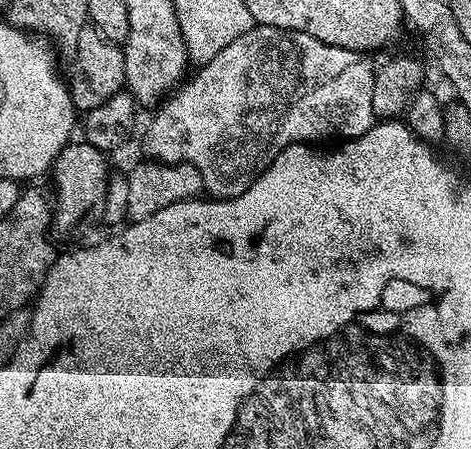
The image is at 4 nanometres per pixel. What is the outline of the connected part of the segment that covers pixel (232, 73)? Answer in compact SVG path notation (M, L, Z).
M255 25L195 71L198 72L195 75L193 72L153 112L154 120L146 127L142 147L151 160L187 163L200 169L203 188L216 199L240 197L272 165L274 158L293 143L314 145L319 142L317 139L355 139L368 133L376 122L372 109L374 63L371 56L324 45L324 41L316 41L316 37L303 31Z

